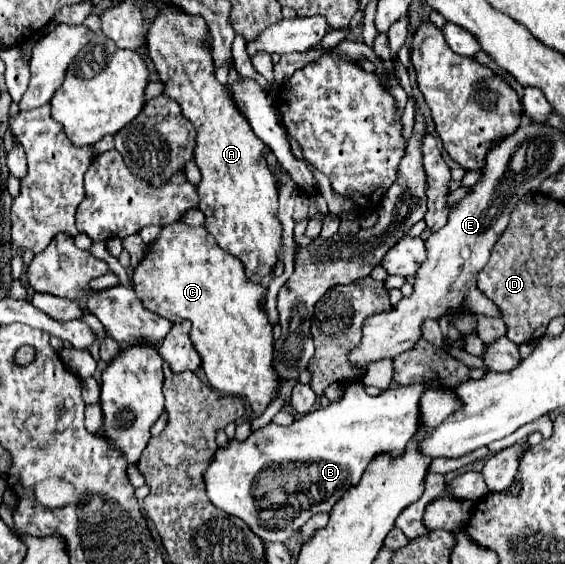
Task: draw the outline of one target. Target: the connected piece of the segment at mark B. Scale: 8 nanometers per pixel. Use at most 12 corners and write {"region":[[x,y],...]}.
{"region":[[422,384],[218,448],[210,502],[286,542],[402,454]]}

